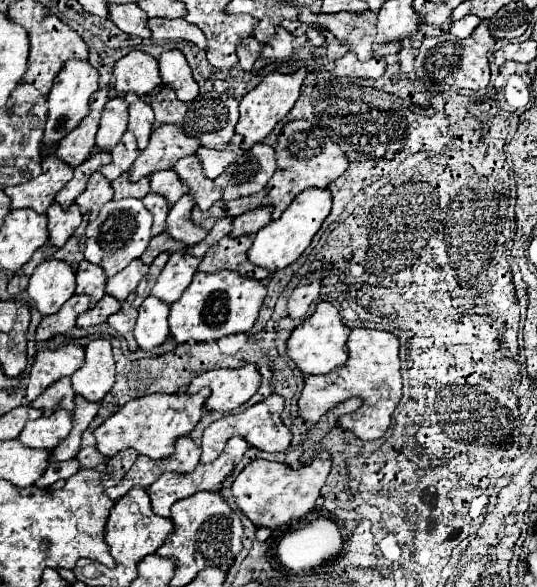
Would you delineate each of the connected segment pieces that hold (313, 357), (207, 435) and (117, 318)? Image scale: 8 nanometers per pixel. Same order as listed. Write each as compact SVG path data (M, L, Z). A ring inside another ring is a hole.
M321 301L315 309L315 313L305 319L299 327L293 329L289 341L287 341L287 355L289 359L301 369L301 373L305 375L325 375L335 371L337 367L345 365L347 361L347 337L349 337L349 329L343 325L339 311L327 303Z
M271 395L271 397L267 397L265 401L261 401L261 403L257 403L257 405L251 405L251 407L247 407L247 409L241 411L241 413L229 413L229 415L221 417L219 421L213 421L213 423L205 429L203 439L201 439L201 449L203 449L201 461L203 461L203 463L211 463L213 459L217 459L219 453L223 451L227 439L231 439L231 437L235 437L235 435L243 437L249 445L253 445L253 447L257 447L257 449L263 449L263 451L269 451L269 453L285 451L285 449L289 447L289 443L291 443L291 431L289 431L289 429L283 425L283 421L279 419L281 411L283 411L283 397Z
M123 301L123 307L119 309L119 313L111 315L107 319L109 327L113 327L115 331L119 331L125 339L131 351L137 351L137 343L133 339L133 325L135 325L135 317L137 317L137 309L133 309L127 301Z

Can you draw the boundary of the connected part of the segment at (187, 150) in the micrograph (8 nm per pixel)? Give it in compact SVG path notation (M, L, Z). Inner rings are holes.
M161 125L151 133L149 145L135 159L129 181L139 181L155 171L171 169L179 159L193 155L201 143L195 137L187 137L177 125Z

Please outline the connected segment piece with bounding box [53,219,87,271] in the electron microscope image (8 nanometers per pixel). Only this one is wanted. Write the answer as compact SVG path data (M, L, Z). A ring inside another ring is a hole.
M83 219L83 223L71 235L71 239L61 249L57 249L57 253L53 255L53 259L63 259L65 263L69 263L73 267L73 271L83 261L83 249L85 249L85 237L83 237L83 233L85 233L85 227L87 227L87 219Z

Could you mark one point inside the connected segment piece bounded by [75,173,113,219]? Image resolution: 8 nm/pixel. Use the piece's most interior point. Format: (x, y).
(98, 192)

